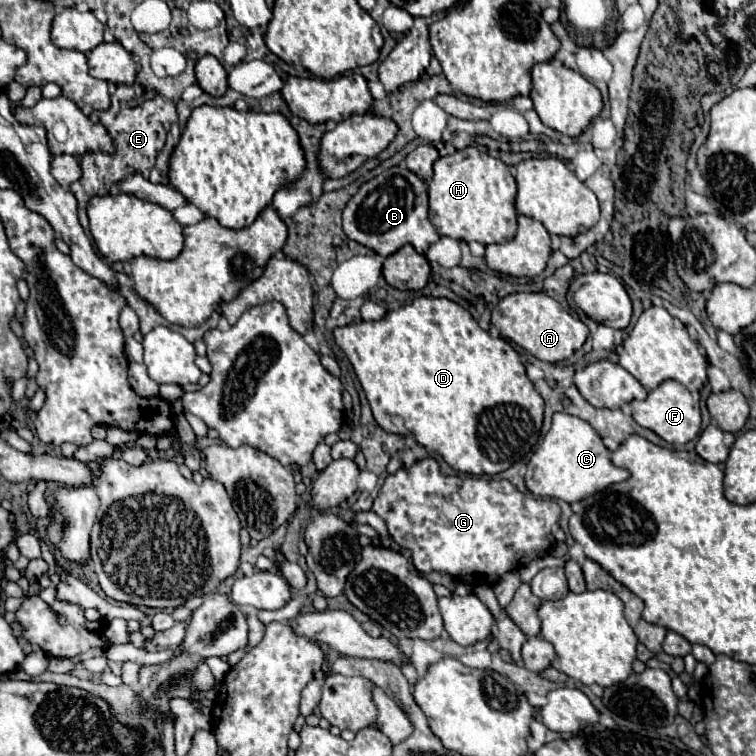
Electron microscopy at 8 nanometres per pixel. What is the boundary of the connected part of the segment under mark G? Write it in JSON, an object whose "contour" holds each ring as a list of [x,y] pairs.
{"contour":[[[434,459],[416,461],[410,469],[398,469],[388,475],[374,499],[372,511],[386,523],[388,533],[400,545],[412,551],[412,563],[422,573],[448,573],[468,585],[492,587],[506,571],[522,569],[532,559],[548,555],[554,545],[552,527],[558,523],[560,507],[552,499],[520,493],[506,479],[442,475]]]}

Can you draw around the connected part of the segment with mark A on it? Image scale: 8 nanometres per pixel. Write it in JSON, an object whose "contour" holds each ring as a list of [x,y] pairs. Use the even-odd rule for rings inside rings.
{"contour":[[[512,293],[500,299],[492,309],[492,325],[500,331],[500,337],[514,341],[536,359],[548,363],[572,357],[588,337],[588,327],[578,317],[570,315],[556,299],[550,299],[544,293]]]}

